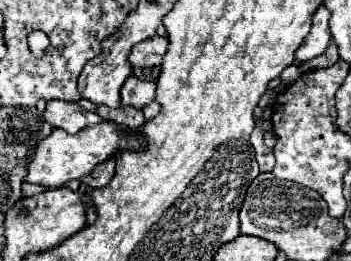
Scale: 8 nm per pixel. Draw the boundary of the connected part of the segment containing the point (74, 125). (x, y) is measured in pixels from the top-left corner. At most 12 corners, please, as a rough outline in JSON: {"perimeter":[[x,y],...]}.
{"perimeter":[[47,102],[43,112],[53,128],[71,134],[99,124],[95,112],[77,102]]}

